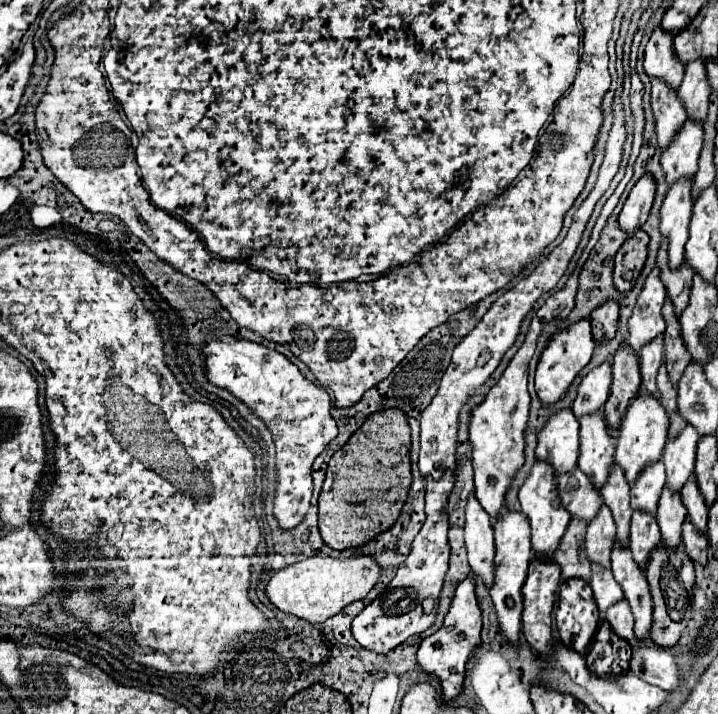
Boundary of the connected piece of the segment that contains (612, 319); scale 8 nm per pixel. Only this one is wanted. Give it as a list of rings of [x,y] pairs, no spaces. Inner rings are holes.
[[[610,300],[604,302],[600,308],[596,308],[590,314],[590,324],[592,324],[592,336],[596,342],[604,342],[616,336],[618,330],[618,302]]]

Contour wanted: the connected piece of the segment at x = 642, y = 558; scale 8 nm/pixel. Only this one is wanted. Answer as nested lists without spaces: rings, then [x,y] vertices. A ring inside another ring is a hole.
[[[634,512],[630,528],[630,550],[640,570],[646,570],[650,554],[658,548],[658,544],[660,544],[660,534],[658,534],[656,516]]]

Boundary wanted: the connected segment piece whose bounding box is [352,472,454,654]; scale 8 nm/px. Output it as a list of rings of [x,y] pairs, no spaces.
[[[446,472],[440,480],[432,480],[426,486],[426,522],[418,536],[412,542],[412,550],[408,558],[400,564],[396,576],[386,586],[386,590],[372,600],[354,620],[352,634],[360,646],[372,650],[376,654],[388,654],[392,648],[402,644],[412,634],[422,634],[428,626],[432,626],[438,606],[438,596],[442,590],[444,574],[448,570],[448,520],[442,514],[448,494],[454,488],[454,476]]]

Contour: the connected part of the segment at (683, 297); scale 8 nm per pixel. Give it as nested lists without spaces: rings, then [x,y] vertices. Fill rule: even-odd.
[[[662,242],[658,256],[656,256],[656,268],[660,270],[660,278],[666,286],[666,296],[670,298],[676,316],[682,314],[682,310],[688,304],[688,296],[690,296],[690,286],[692,286],[692,276],[694,272],[688,266],[680,266],[678,270],[670,270],[668,268],[668,254],[666,254],[666,242]]]

